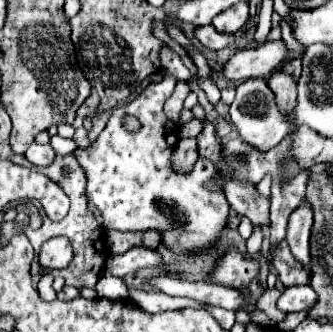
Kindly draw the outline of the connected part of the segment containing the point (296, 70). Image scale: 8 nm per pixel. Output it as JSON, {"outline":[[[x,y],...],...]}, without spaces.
{"outline":[[[294,58],[294,60],[284,62],[284,64],[280,66],[280,70],[286,72],[286,74],[290,74],[290,76],[294,78],[294,82],[298,82],[298,78],[300,78],[300,58]]]}

